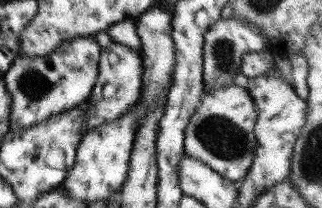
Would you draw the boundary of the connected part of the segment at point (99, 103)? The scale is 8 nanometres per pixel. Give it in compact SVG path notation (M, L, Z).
M111 40L110 44L100 50L98 77L93 91L89 96L92 108L86 114L86 128L82 134L87 134L93 128L112 122L137 105L140 100L143 79L143 59L141 52L129 45Z

